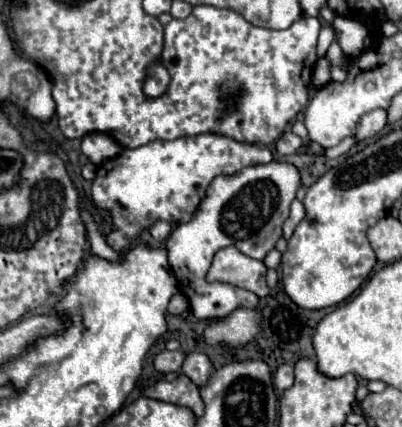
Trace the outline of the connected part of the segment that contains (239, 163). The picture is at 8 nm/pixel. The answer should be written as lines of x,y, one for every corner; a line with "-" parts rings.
216,133
180,137
174,141
158,139
138,149
124,149
112,161
104,161
98,167
98,177
92,183
94,203
108,209
116,223
116,229
106,237
108,245
122,253
142,229
148,229
158,219
170,221
172,225
192,219
192,213
198,209
200,199
214,177
234,175
248,165
270,161
272,153
266,147
244,145

